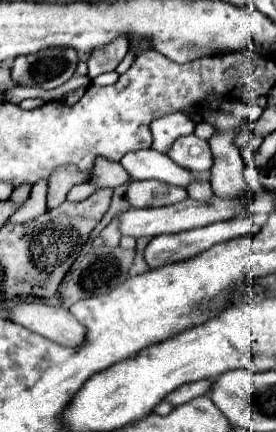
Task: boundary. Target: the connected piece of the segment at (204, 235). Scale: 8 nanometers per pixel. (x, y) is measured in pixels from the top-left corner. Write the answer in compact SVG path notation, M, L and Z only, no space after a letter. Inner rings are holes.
M236 216L232 220L224 220L224 222L216 222L216 224L208 224L204 228L192 228L188 232L178 232L178 234L162 234L156 236L148 242L146 250L144 250L144 260L148 262L150 268L160 268L164 264L172 264L172 262L180 262L180 260L188 260L208 248L212 248L214 244L232 240L232 238L240 238L240 236L250 236L256 234L258 226L254 224L252 218L244 218L244 216Z

